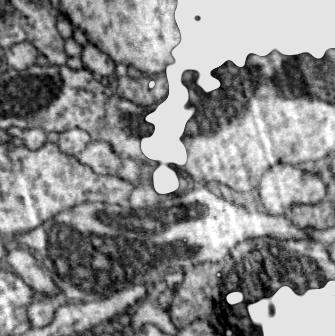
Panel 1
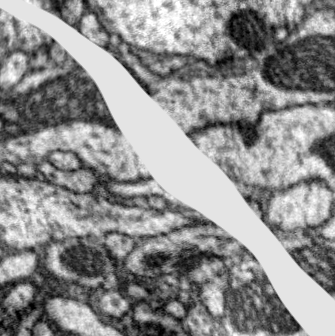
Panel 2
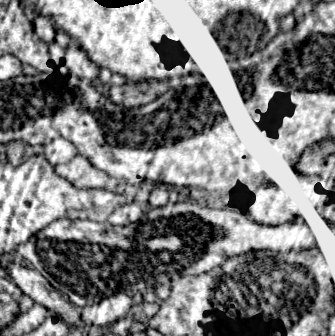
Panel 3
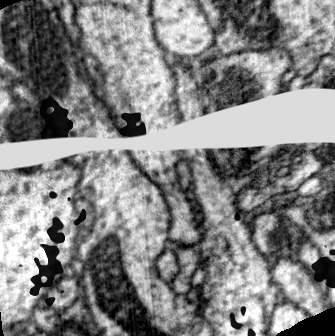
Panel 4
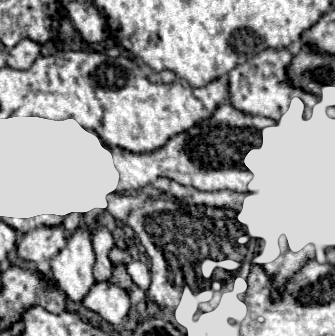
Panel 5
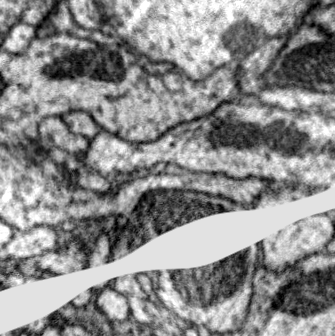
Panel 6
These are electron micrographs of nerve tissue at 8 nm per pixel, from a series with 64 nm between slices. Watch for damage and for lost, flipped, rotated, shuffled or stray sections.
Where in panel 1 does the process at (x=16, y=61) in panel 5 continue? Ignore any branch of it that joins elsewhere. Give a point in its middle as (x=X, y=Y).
(x=24, y=55)

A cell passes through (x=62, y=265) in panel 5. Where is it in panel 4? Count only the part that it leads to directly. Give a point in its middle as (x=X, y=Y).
(x=309, y=254)

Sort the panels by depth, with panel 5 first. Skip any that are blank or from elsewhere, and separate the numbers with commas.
5, 6, 4, 2, 3, 1

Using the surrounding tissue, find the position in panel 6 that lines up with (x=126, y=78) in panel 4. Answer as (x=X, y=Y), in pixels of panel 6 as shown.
(x=252, y=140)

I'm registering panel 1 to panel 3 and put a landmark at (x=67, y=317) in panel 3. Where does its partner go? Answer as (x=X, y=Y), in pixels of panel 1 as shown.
(x=73, y=312)

